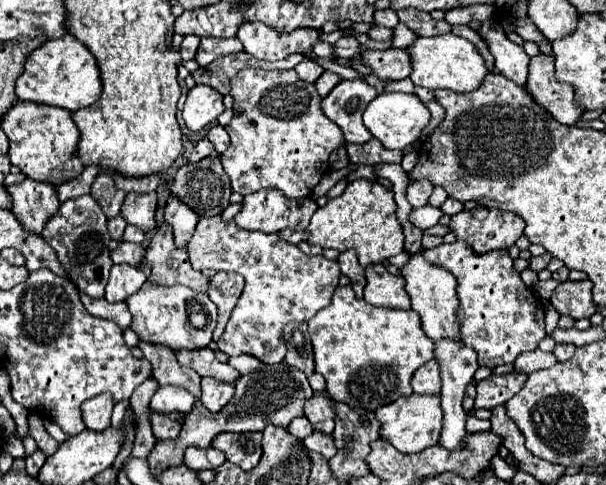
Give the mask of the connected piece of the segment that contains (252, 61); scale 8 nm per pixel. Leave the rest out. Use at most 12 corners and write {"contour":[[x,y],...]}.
{"contour":[[246,52],[218,58],[194,70],[196,84],[220,94],[230,92],[230,78],[244,66],[264,68]]}

